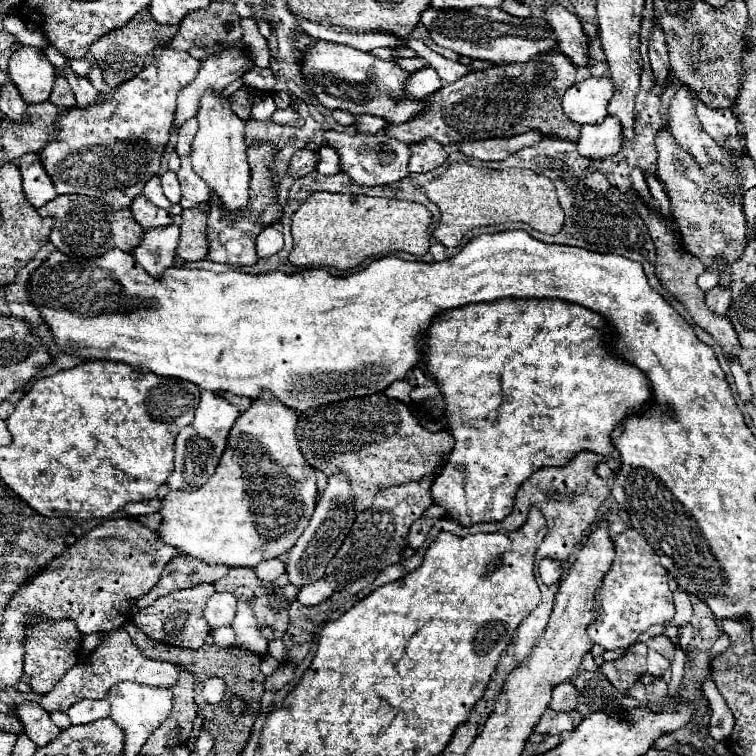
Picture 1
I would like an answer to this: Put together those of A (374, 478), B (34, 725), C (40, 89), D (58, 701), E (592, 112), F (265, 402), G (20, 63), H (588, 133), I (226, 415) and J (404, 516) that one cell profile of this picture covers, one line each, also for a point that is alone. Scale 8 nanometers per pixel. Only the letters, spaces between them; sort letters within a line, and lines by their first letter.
A
B
C G
D
E
F
H
I
J

